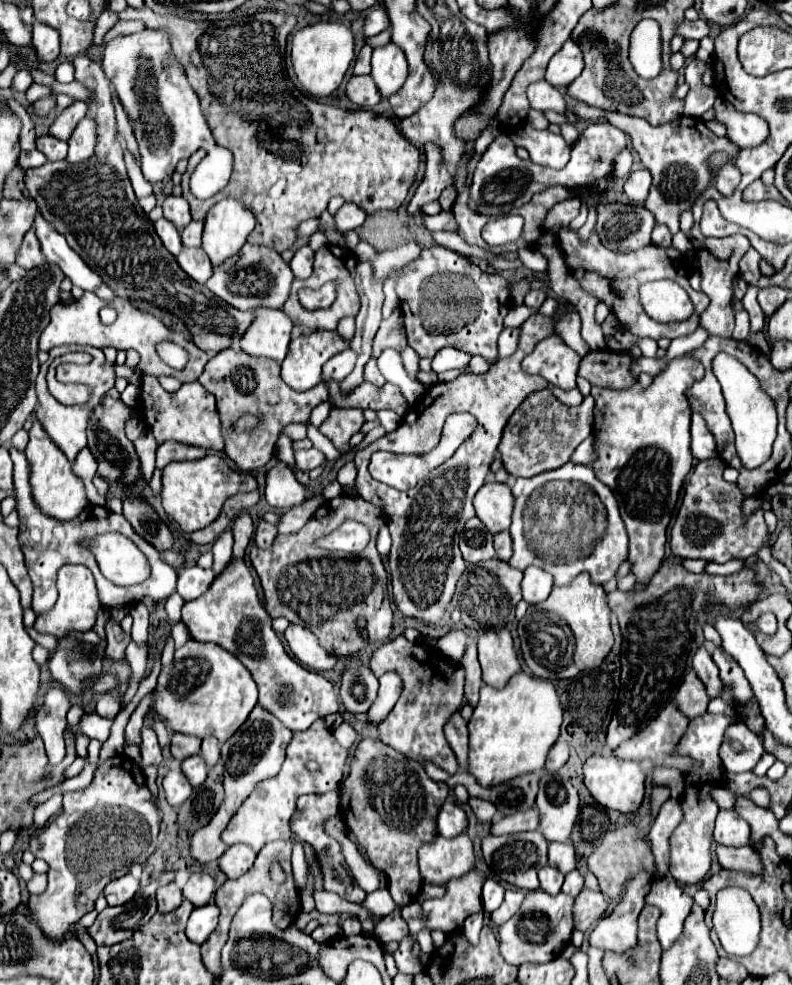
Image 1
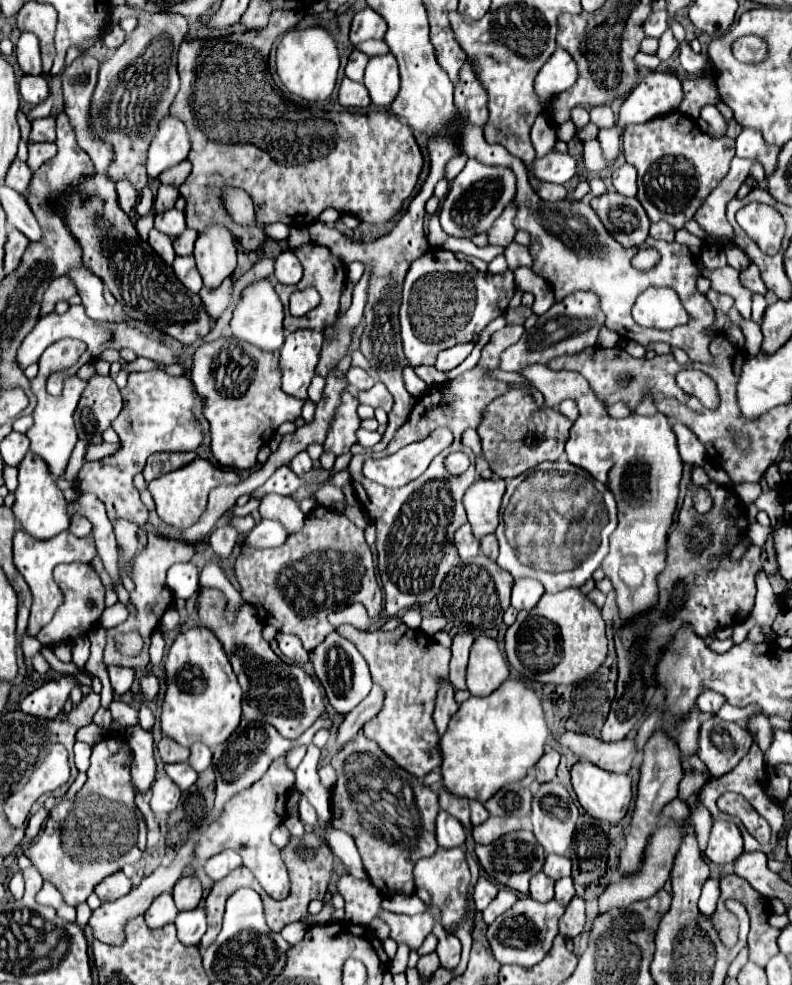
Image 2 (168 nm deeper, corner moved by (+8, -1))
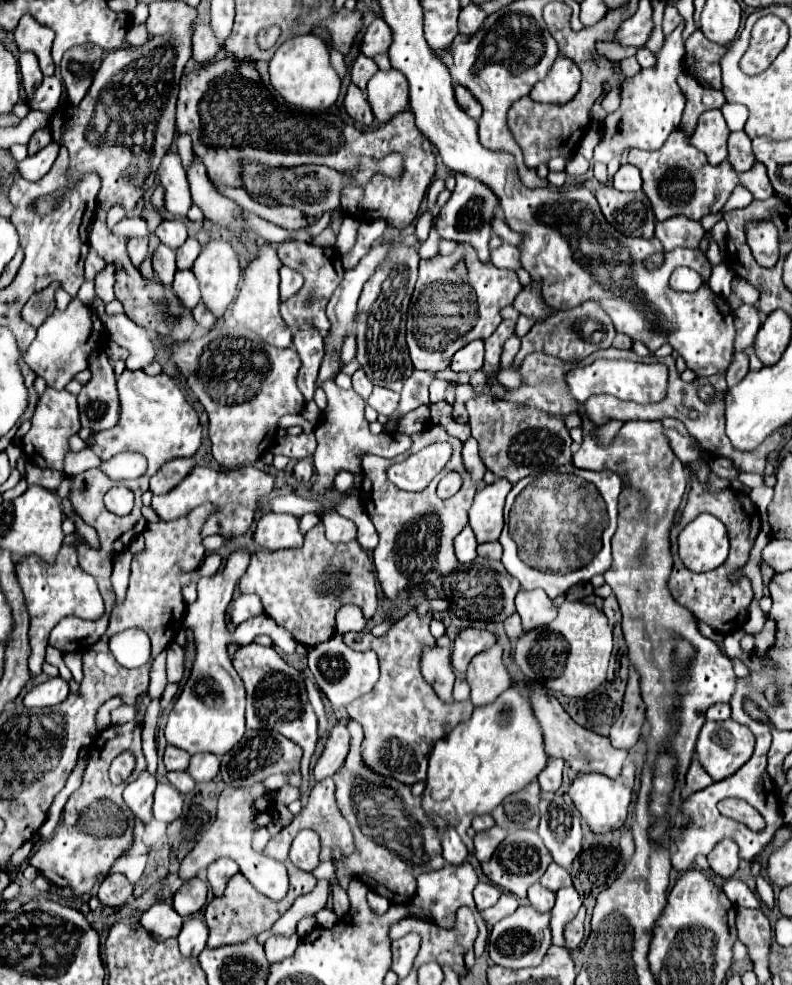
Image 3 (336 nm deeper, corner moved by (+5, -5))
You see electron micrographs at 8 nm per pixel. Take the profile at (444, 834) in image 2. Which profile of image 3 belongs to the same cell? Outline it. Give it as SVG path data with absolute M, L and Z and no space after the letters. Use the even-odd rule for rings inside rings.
M447 826L441 834L441 846L443 846L443 858L449 864L461 864L467 858L467 846L463 844L463 840L459 838L459 834L455 832L455 828Z

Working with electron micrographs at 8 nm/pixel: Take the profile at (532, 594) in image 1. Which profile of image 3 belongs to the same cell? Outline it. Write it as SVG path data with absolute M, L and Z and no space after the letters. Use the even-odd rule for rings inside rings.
M521 590L515 598L517 614L523 620L523 630L533 630L535 626L545 626L555 618L555 608L565 600L559 596L551 600L543 590Z

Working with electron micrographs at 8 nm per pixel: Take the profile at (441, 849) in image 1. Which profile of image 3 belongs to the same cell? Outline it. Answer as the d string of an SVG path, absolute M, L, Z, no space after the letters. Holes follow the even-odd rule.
M463 862L463 864L445 864L441 870L433 870L433 872L427 872L427 874L421 874L417 878L417 892L415 892L415 902L429 910L433 920L443 926L443 928L453 928L455 926L455 914L461 906L467 906L473 916L475 916L475 922L477 922L477 928L479 928L479 934L477 934L477 940L475 940L475 954L481 956L483 950L485 950L485 942L487 942L487 926L485 926L485 920L481 918L481 914L477 912L475 908L475 902L473 902L473 888L477 884L477 874L475 870L471 868L469 862Z

